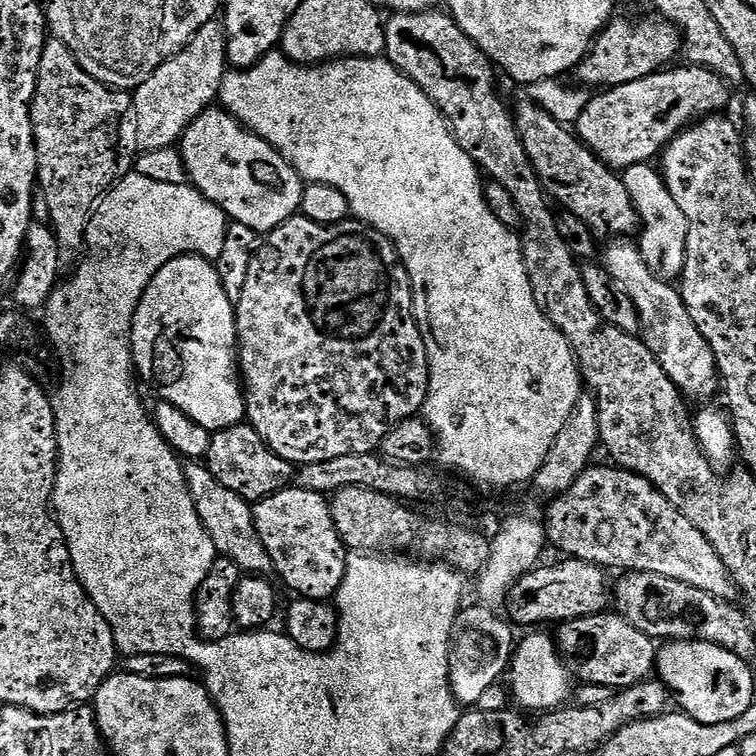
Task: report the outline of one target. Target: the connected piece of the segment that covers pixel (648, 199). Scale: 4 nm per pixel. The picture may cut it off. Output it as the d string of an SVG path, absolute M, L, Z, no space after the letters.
M651 163L630 166L623 169L622 179L640 215L638 247L642 258L646 258L646 266L650 266L660 280L676 282L684 272L688 223L686 214L682 214L678 202L674 202L674 194L670 194L663 175L652 167Z

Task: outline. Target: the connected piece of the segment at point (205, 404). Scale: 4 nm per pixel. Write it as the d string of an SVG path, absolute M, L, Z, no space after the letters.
M191 254L179 256L166 262L166 266L154 274L132 319L132 363L139 379L156 388L163 403L178 406L182 414L190 414L198 426L206 426L211 433L245 419L246 392L238 367L236 310L213 261Z

